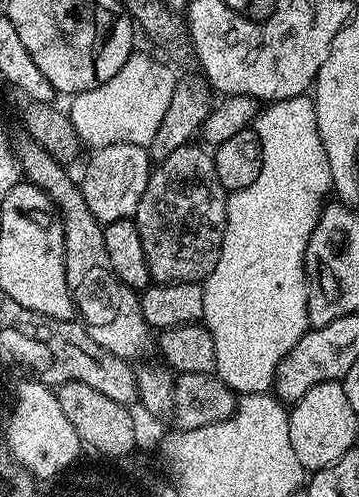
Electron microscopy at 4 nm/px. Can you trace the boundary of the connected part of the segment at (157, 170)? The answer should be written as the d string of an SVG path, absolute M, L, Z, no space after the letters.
M201 144L181 145L153 166L132 218L140 231L151 282L202 283L214 272L226 234L227 196L220 175L216 175L213 152Z

